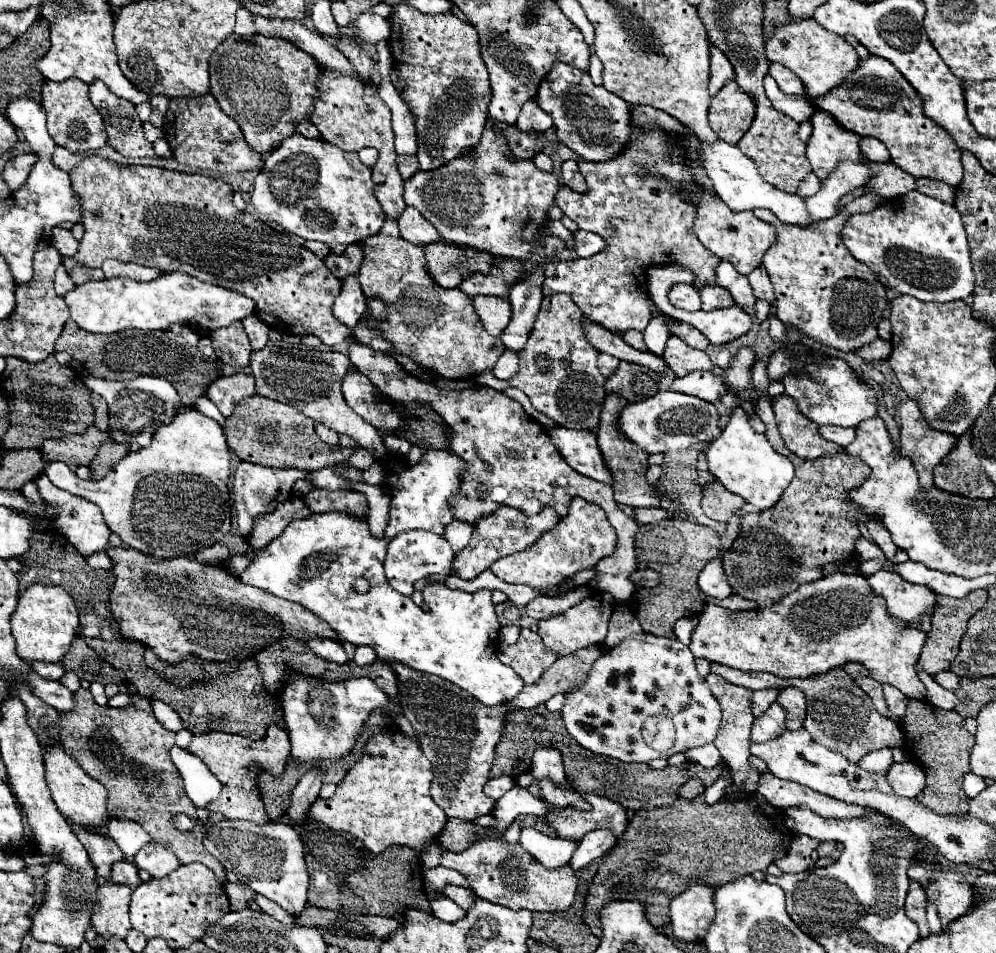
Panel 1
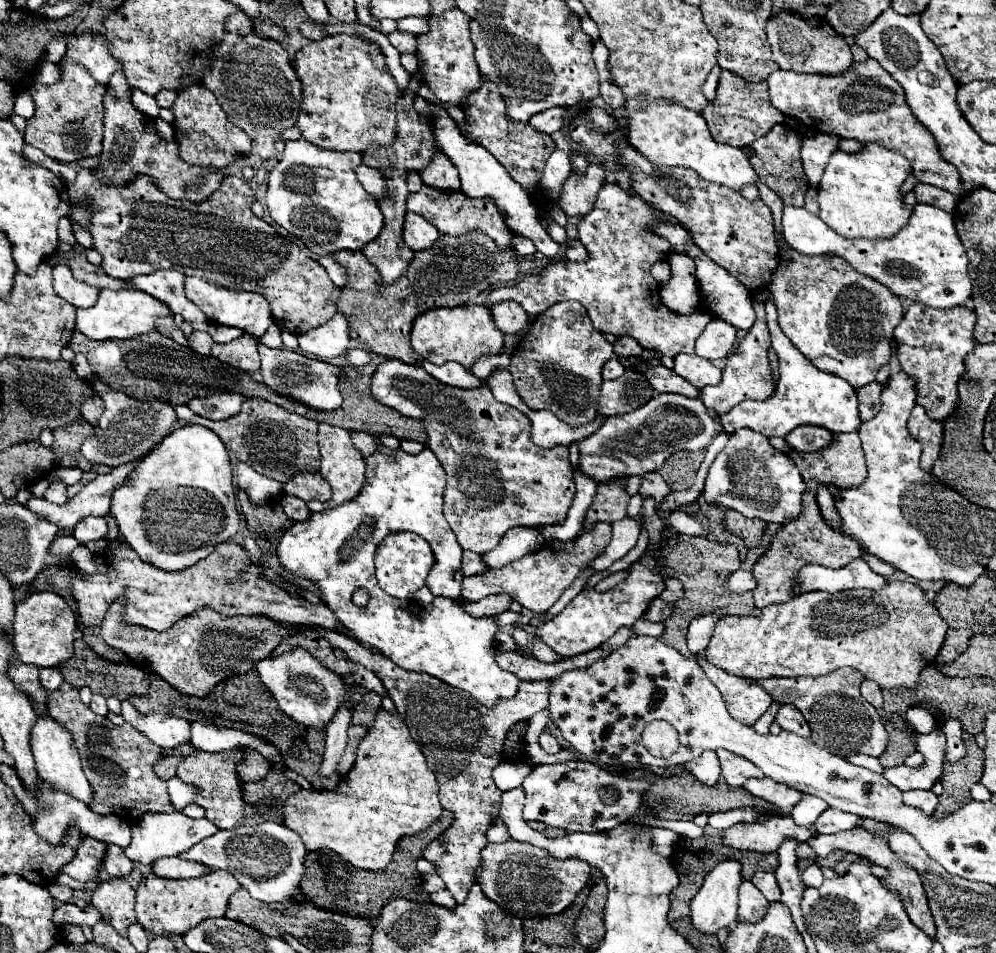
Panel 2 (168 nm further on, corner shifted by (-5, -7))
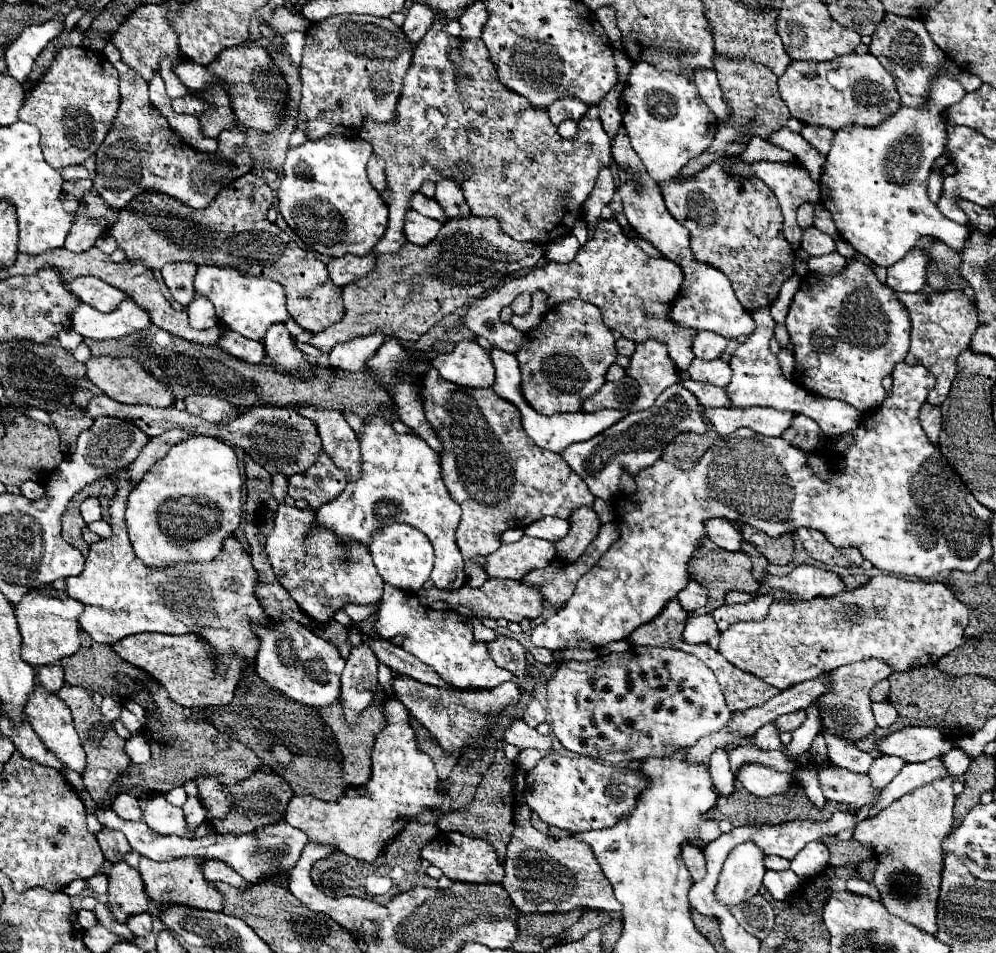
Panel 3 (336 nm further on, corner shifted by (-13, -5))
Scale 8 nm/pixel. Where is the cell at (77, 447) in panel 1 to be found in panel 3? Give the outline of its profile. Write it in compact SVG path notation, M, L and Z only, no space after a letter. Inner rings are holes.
M79 408L53 410L53 412L49 412L49 416L51 416L55 428L59 430L61 450L65 454L69 454L71 448L75 448L77 434L81 434L83 430L89 430L89 426L93 424L93 420L89 416L85 416L85 412Z

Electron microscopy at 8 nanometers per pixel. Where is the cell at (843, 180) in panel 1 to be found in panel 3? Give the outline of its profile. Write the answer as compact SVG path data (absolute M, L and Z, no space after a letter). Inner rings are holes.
M947 58L929 86L929 96L923 108L901 106L895 114L887 116L881 124L873 128L857 124L845 126L837 130L831 140L831 150L827 154L827 162L823 166L823 174L819 180L821 204L831 212L831 218L841 238L849 242L859 254L871 258L877 266L887 268L893 262L901 260L913 248L913 242L917 242L917 238L921 236L935 236L941 242L945 242L953 252L961 252L969 238L969 228L945 218L939 212L937 204L933 204L927 194L929 172L947 146L947 128L941 114L943 110L947 110L951 104L959 102L965 96L965 88L959 82L959 74L961 68L951 58Z

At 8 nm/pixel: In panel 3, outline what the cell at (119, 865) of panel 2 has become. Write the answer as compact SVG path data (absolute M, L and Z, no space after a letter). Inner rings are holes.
M101 828L101 830L95 834L95 838L97 838L97 842L99 842L99 846L101 846L101 850L103 850L103 854L105 854L105 858L107 858L109 862L121 860L121 858L131 850L127 838L125 838L121 832L117 832L117 830Z

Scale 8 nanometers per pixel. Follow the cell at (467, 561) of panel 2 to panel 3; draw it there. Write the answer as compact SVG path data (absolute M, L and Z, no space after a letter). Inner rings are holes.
M525 536L513 544L501 544L497 552L487 556L489 578L523 580L529 572L545 568L555 558L555 544Z

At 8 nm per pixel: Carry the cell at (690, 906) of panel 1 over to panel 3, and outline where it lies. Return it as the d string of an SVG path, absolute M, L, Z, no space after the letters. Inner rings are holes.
M755 842L735 846L723 862L723 872L715 892L717 898L727 906L735 906L755 896L761 888L763 874L767 872L763 858L765 854Z

